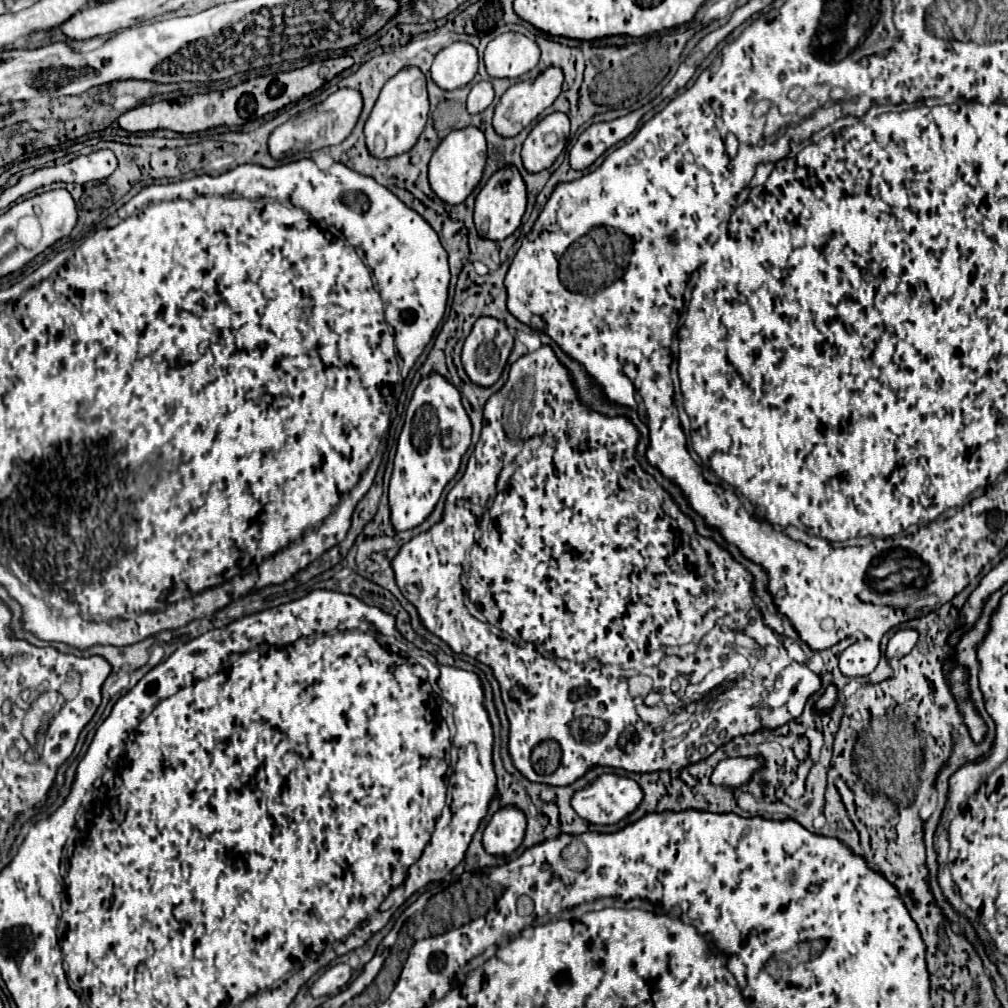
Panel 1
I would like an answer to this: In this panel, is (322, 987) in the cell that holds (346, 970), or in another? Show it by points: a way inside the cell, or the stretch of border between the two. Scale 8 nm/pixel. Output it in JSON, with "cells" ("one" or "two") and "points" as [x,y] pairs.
{"cells":"one","points":[[332,975]]}

